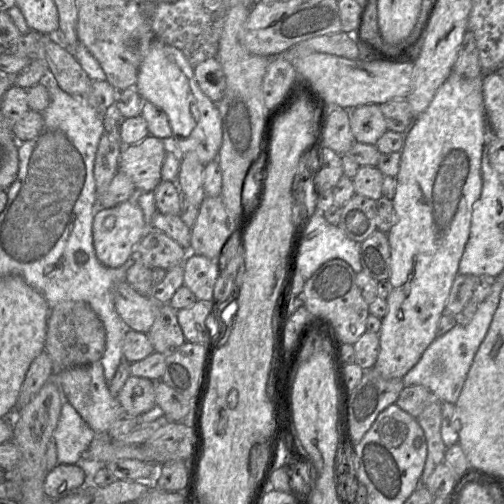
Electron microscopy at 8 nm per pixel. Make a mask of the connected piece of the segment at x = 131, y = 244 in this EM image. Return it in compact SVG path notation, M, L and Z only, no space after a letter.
M135 199L125 201L111 208L95 211L92 235L98 260L106 267L119 268L131 257L133 250L148 231L143 211Z

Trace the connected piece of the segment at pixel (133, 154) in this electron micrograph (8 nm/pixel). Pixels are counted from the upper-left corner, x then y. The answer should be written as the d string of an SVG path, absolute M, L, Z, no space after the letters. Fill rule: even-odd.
M148 134L140 144L123 144L119 170L135 184L138 193L154 191L162 181L161 168L166 155L161 138Z

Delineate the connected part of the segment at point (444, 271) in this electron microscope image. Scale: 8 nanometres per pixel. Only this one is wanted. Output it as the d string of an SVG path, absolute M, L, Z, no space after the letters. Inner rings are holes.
M452 71L447 80L440 86L427 109L415 118L414 122L405 133L405 144L401 152L400 170L396 176L396 194L392 200L396 212L396 224L387 233L391 254L391 273L389 281L392 291L386 298L389 311L381 319L382 325L379 332L380 349L374 369L385 379L403 378L403 376L420 360L423 352L437 337L437 326L445 309L451 287L459 274L459 263L470 238L471 222L474 206L482 193L482 156L486 150L487 117L483 96L483 77L467 78Z

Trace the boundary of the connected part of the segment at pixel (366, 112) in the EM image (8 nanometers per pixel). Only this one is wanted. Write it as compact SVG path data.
M367 104L350 112L350 127L357 142L375 145L388 130L380 105Z

